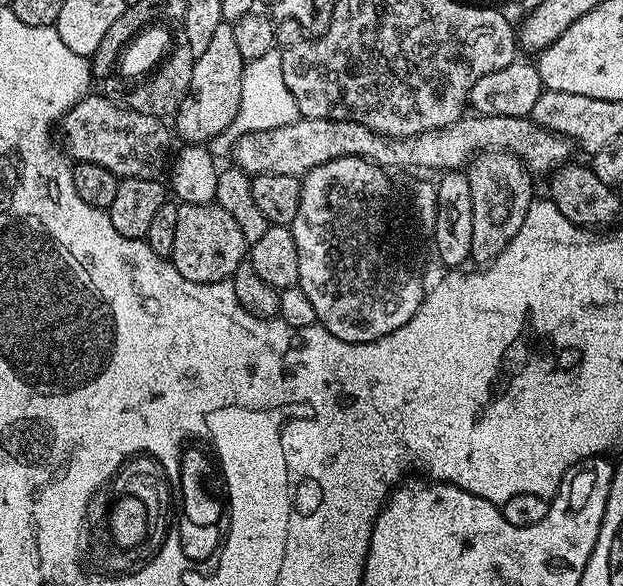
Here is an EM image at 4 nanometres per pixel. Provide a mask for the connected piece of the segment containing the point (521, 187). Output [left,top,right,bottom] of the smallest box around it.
[467,152,535,268]

